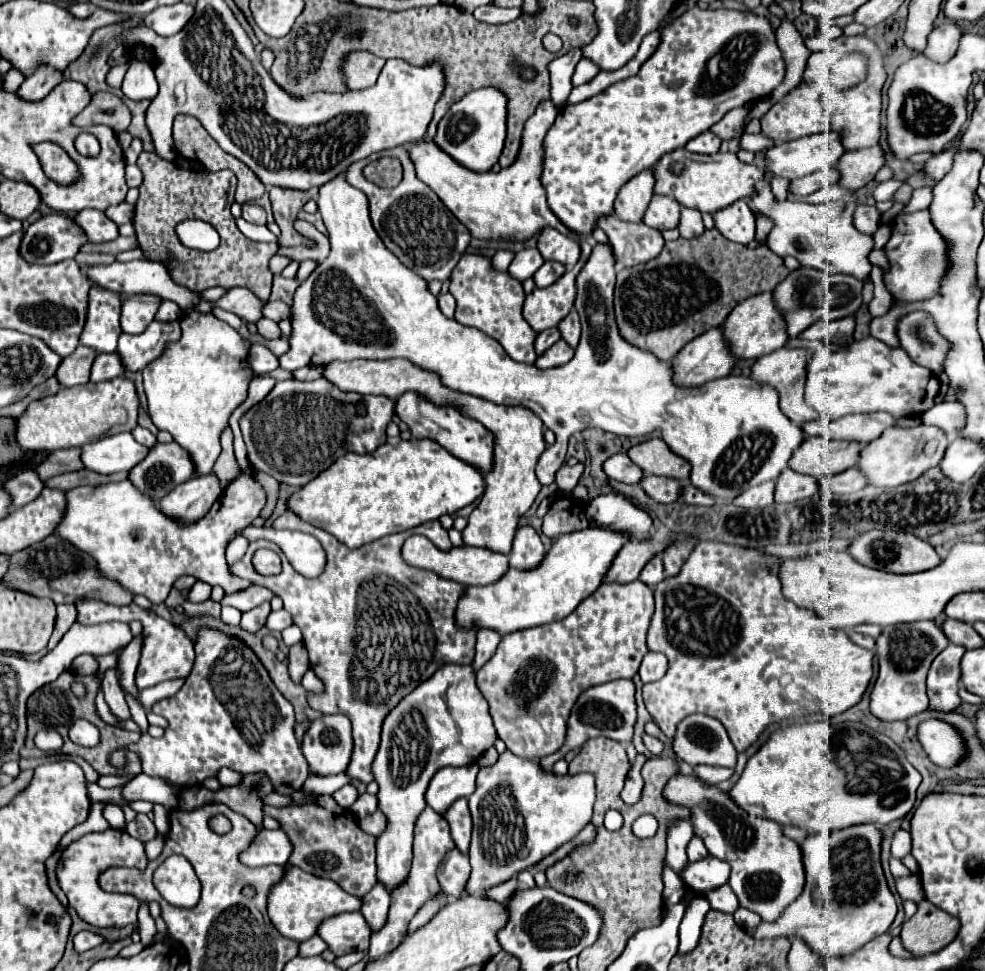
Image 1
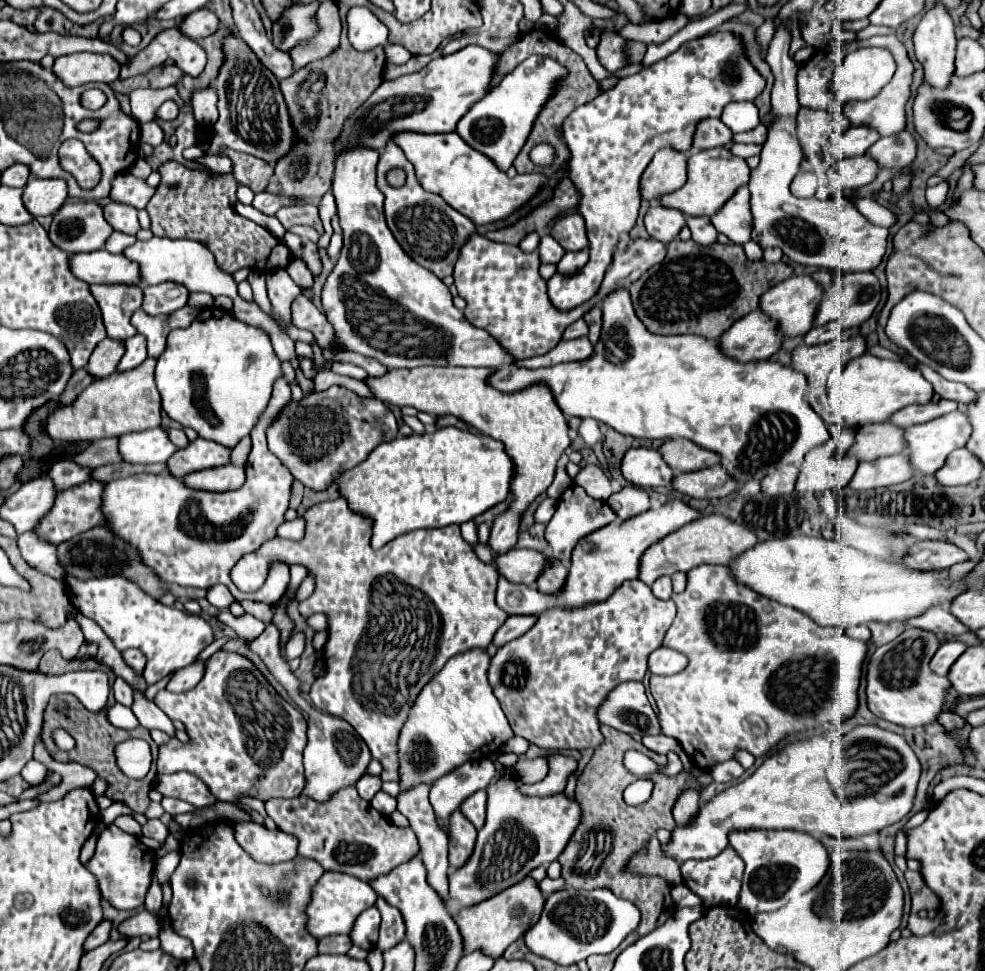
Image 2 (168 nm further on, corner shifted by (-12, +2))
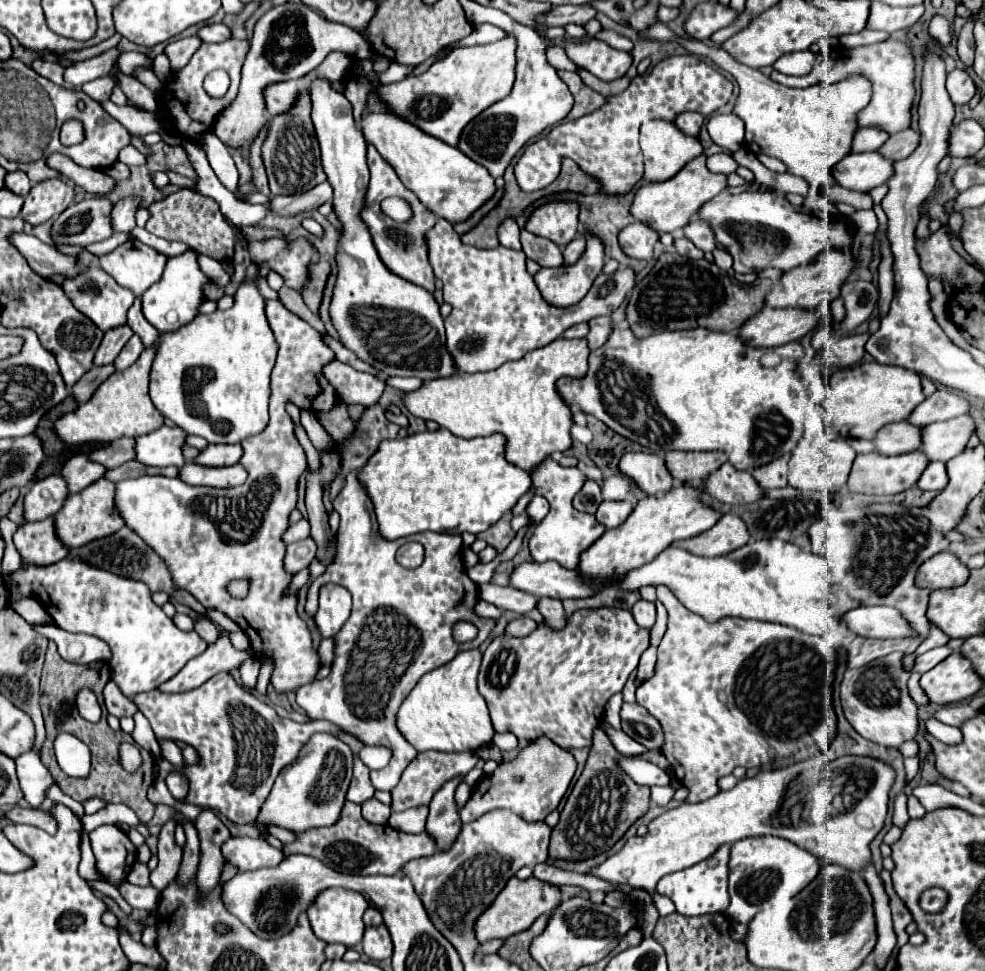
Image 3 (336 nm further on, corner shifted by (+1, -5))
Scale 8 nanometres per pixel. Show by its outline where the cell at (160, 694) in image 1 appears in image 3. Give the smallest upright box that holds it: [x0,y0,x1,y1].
[159,629,249,693]

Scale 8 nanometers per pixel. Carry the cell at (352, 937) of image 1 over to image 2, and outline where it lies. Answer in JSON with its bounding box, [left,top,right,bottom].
[348,906,380,950]

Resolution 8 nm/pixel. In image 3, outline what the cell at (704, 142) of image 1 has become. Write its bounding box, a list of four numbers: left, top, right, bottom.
[675,111,703,137]

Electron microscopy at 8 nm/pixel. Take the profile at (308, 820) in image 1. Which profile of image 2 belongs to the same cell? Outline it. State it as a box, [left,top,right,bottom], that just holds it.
[266,786,420,882]

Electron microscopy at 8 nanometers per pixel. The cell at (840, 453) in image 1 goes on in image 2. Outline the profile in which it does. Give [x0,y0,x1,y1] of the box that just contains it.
[850,424,904,462]

